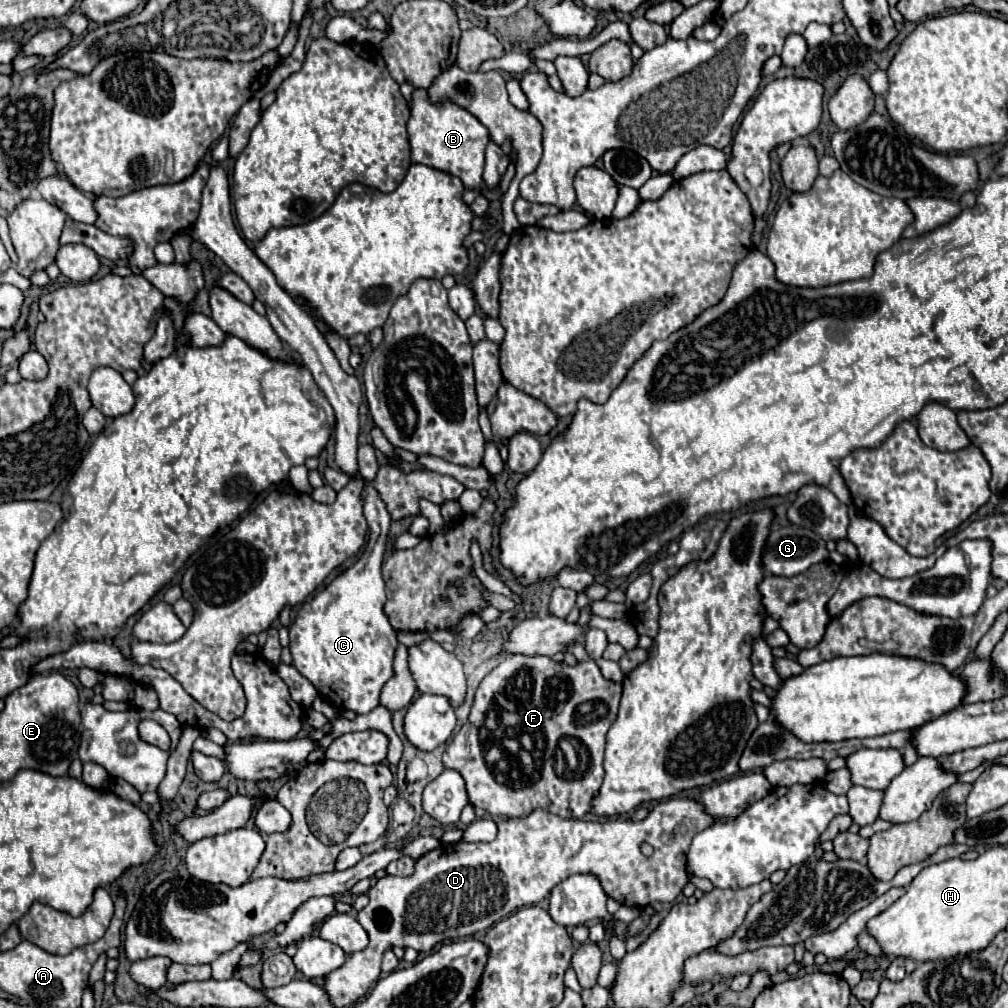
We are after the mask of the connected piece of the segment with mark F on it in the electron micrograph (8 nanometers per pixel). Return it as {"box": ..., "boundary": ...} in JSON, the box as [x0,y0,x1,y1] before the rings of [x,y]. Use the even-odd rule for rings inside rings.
{"box":[444,654,622,818],"boundary":[[[508,654],[478,686],[474,706],[470,712],[468,724],[454,736],[444,752],[444,766],[458,770],[468,788],[470,804],[486,810],[492,816],[506,818],[524,818],[532,810],[542,808],[550,814],[562,818],[580,818],[590,812],[590,800],[598,792],[604,778],[604,744],[606,732],[614,724],[618,706],[622,696],[622,684],[608,680],[602,676],[598,664],[594,660],[578,662],[576,666],[568,666],[564,662],[554,662],[548,656],[524,656],[524,654]],[[516,674],[528,674],[526,680]],[[570,740],[570,766],[562,758],[560,742]],[[490,746],[498,746],[506,752],[504,760],[488,760]]]}

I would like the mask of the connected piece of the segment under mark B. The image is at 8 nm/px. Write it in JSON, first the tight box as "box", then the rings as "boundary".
{"box":[408,88,488,188],"boundary":[[[416,88],[412,92],[412,102],[410,102],[408,136],[412,148],[412,162],[426,164],[444,170],[448,174],[454,174],[464,182],[466,188],[482,186],[482,168],[484,168],[484,150],[488,144],[488,130],[468,110],[456,106],[450,100],[432,104],[428,98],[428,90]]]}

